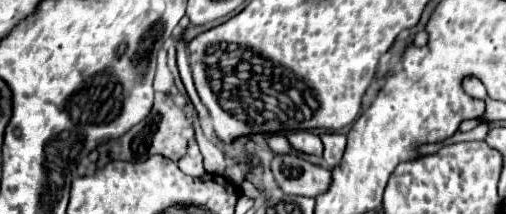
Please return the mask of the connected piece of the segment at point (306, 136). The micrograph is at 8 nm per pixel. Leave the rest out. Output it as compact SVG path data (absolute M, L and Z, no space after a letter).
M293 132L293 134L287 134L287 140L291 142L291 146L295 150L301 150L301 152L307 152L307 154L315 154L315 156L323 154L323 142L313 132Z

